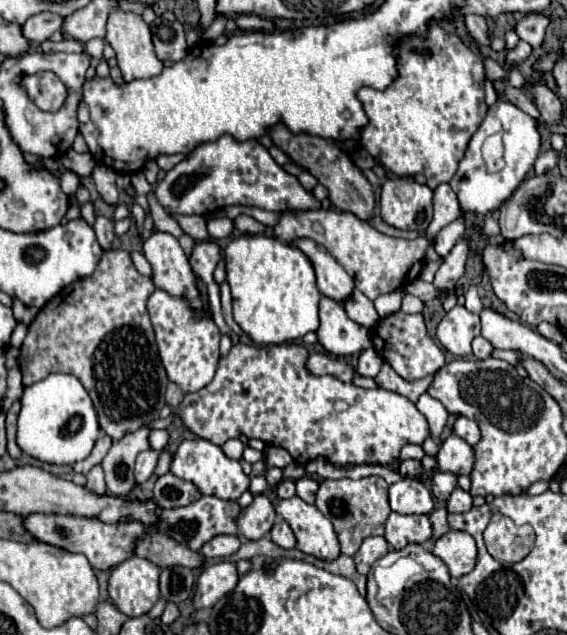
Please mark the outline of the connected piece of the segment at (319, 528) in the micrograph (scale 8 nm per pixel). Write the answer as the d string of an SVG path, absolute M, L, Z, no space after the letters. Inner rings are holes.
M300 497L276 499L276 513L292 527L296 535L296 547L320 559L336 559L340 545L332 523L314 505L304 503Z

